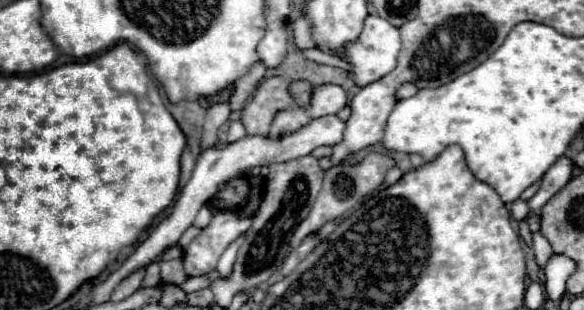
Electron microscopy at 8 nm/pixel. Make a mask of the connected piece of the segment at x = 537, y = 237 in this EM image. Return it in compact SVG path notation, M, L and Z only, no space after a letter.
M533 233L533 251L535 251L535 259L537 259L539 267L543 267L545 261L549 259L549 255L553 253L549 241L541 233Z

